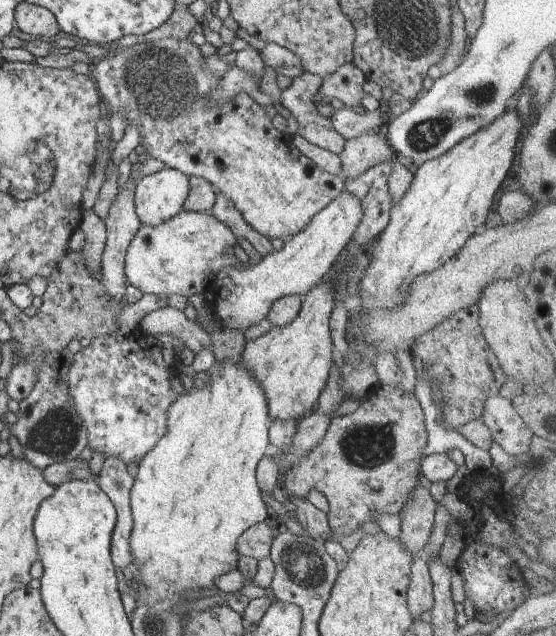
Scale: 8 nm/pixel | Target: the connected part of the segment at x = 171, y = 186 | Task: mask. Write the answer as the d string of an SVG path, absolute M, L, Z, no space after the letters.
M163 168L146 175L135 190L135 211L142 225L160 226L183 210L189 177L178 169Z

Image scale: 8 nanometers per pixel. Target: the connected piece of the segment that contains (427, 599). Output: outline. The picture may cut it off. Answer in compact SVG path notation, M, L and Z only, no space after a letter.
M414 558L411 564L409 587L407 588L407 605L413 618L418 618L425 610L433 605L433 584L427 562Z

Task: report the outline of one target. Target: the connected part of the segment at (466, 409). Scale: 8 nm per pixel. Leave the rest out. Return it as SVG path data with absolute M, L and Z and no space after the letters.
M476 304L451 314L432 330L420 335L414 344L414 354L424 356L422 359L424 366L428 366L430 377L433 378L438 392L445 396L445 408L442 410L443 414L438 415L438 422L449 428L456 429L471 420L480 419L483 415L484 403L488 398L498 395L508 379L480 328L479 311Z

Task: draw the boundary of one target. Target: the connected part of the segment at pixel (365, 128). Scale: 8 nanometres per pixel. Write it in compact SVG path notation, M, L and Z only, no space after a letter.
M345 107L336 110L330 119L334 128L347 140L366 132L383 129L382 116L379 109L359 114L353 112L350 107Z

